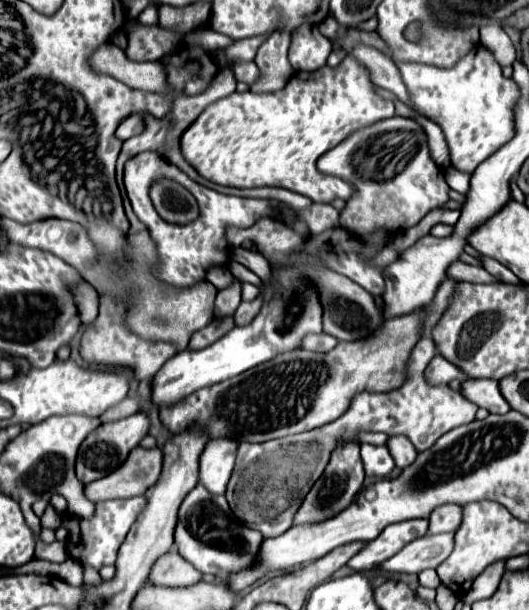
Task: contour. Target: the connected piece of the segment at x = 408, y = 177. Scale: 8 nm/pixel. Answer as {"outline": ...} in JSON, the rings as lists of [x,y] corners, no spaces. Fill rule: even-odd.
{"outline":[[[392,116],[352,132],[318,160],[318,168],[324,174],[346,180],[354,188],[340,214],[340,226],[350,234],[354,232],[354,236],[366,236],[378,226],[402,232],[450,200],[450,186],[442,180],[442,170],[430,158],[422,126],[412,118]]]}

